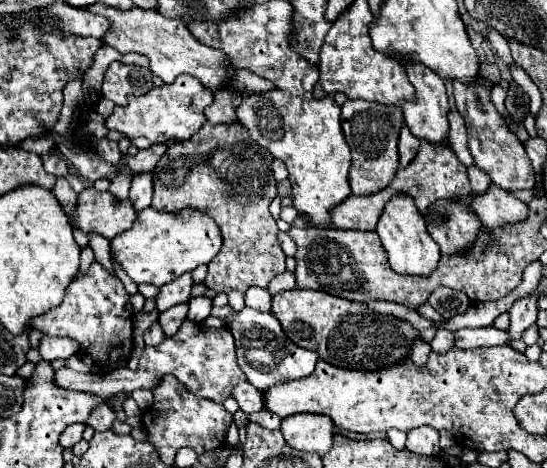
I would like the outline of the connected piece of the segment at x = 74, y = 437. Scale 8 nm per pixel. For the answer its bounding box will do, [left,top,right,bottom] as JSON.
[60,424,84,448]

